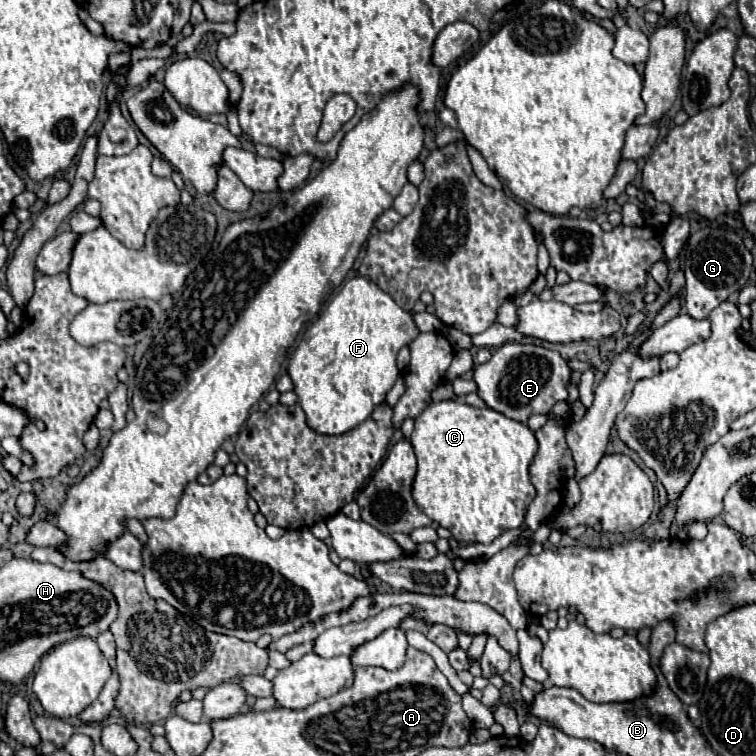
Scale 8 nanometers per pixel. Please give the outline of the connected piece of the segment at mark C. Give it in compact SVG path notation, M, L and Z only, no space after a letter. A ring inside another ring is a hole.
M440 401L430 403L426 411L416 417L410 443L418 459L412 497L430 519L446 527L458 541L488 545L504 531L516 529L524 523L526 509L536 497L530 477L530 461L534 461L538 451L538 441L528 425L494 409L478 409L460 401Z

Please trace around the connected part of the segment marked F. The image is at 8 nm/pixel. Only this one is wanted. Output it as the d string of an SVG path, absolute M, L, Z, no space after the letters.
M358 275L348 279L338 295L334 295L328 307L318 315L318 319L306 329L288 363L288 375L294 381L294 391L298 395L300 407L306 413L308 425L322 435L340 435L362 423L372 409L386 399L386 393L400 375L396 367L396 355L402 347L410 345L418 333L420 331L414 323L414 315L404 311L370 277Z

